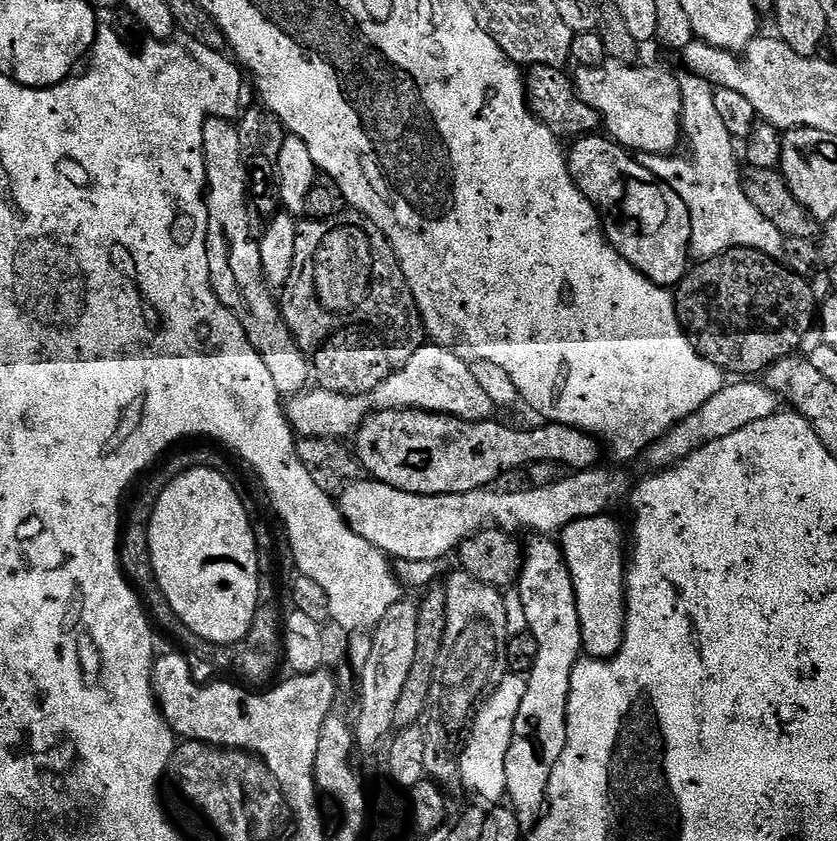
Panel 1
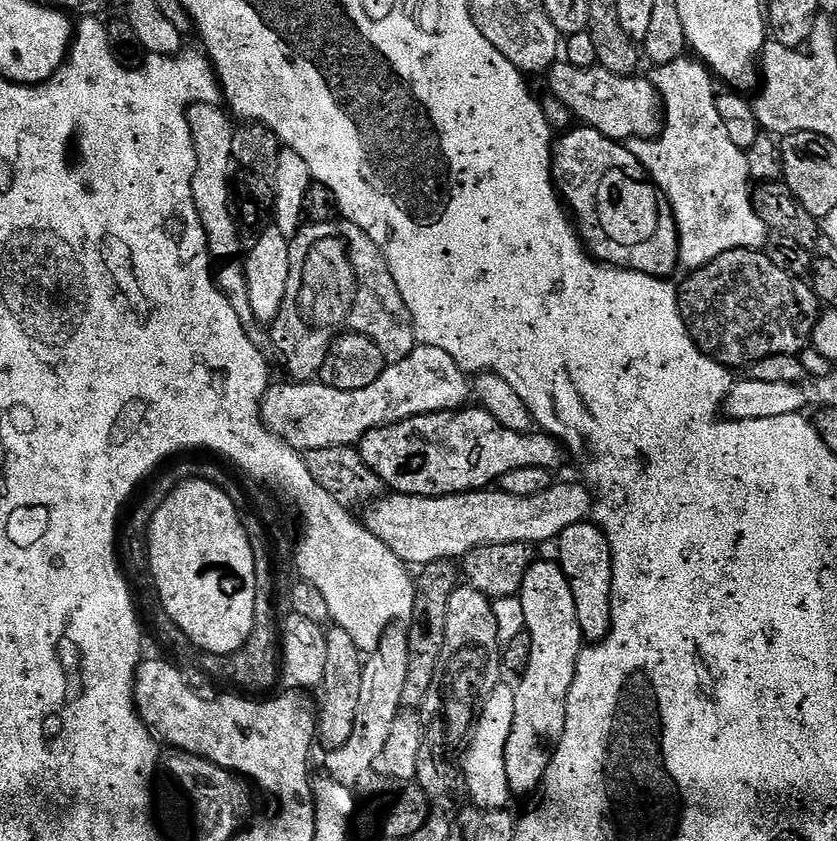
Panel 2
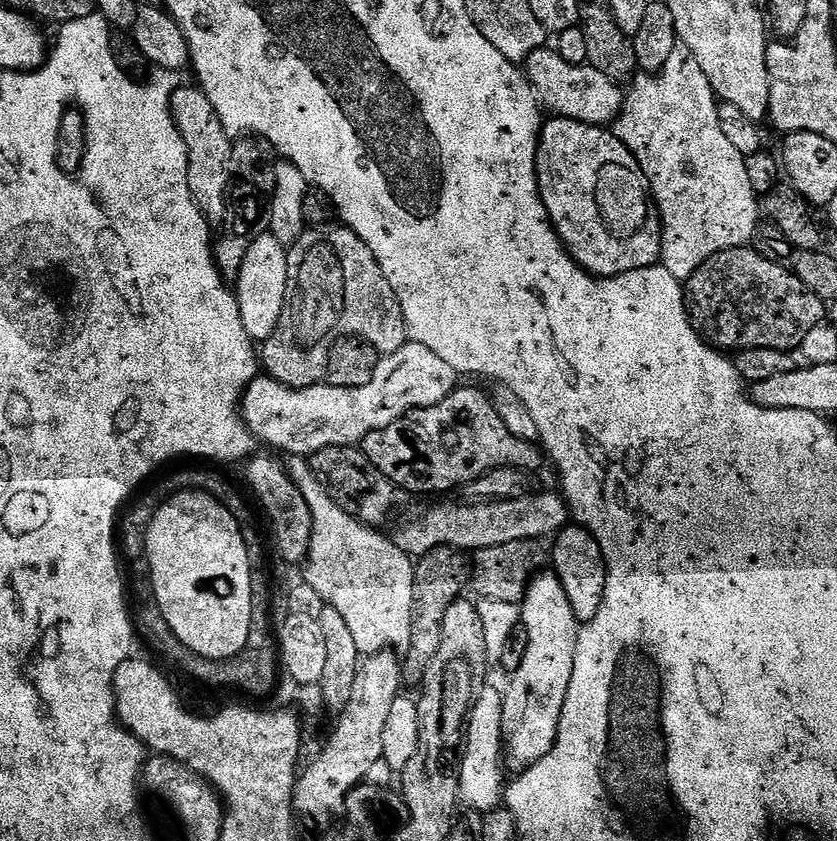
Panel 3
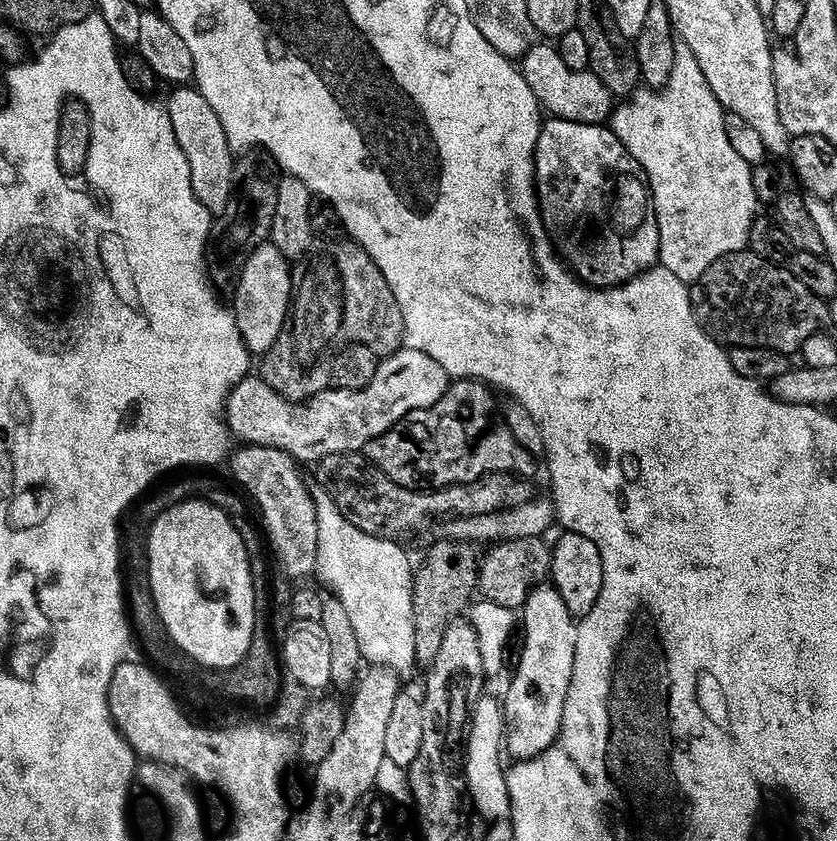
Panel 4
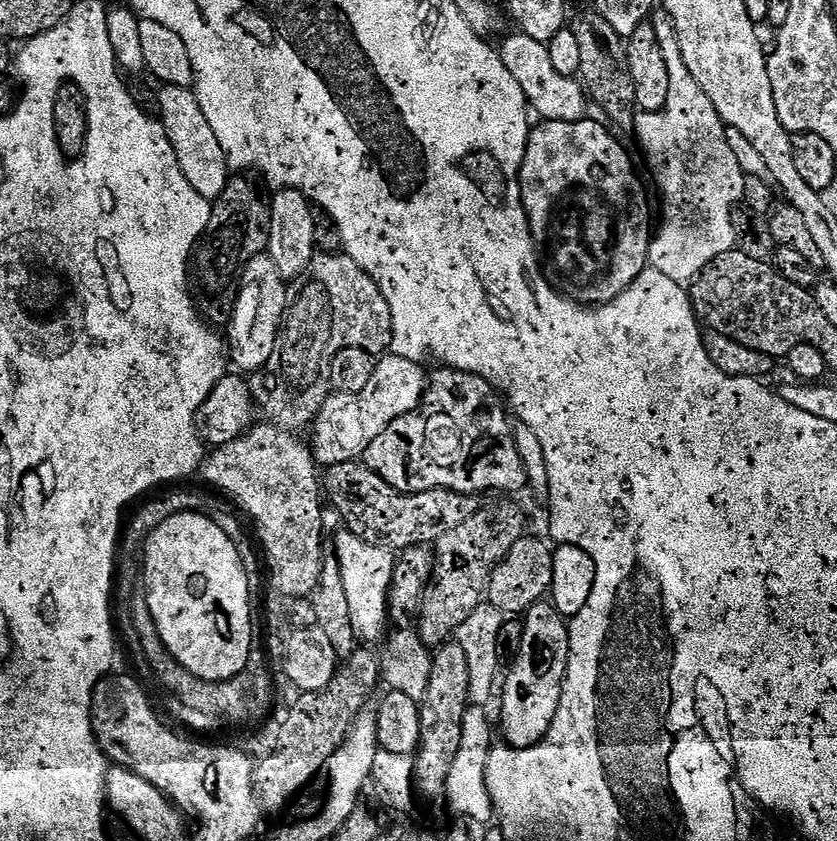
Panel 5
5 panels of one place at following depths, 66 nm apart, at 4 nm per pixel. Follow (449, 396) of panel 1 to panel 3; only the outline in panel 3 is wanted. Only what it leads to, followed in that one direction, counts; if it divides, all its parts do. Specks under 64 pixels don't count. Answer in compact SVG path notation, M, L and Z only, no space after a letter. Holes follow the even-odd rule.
M407 343L393 356L384 356L377 363L374 378L366 386L357 388L335 388L333 384L321 382L312 388L287 388L267 374L257 375L244 392L240 402L240 414L249 432L257 441L269 444L277 453L289 452L292 458L311 458L315 452L327 448L350 448L359 445L371 432L382 430L418 408L429 408L442 402L458 387L458 374L434 350L426 350L421 344Z

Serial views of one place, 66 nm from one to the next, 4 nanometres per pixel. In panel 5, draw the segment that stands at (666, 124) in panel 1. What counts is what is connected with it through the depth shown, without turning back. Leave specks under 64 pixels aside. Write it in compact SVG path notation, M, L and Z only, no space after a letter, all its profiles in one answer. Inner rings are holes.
M515 34L504 45L498 48L502 62L510 74L514 74L514 82L522 86L522 94L526 94L529 109L540 115L541 121L578 122L589 115L590 101L584 91L583 83L573 77L564 77L554 70L550 62L550 50L547 43L535 41L523 34Z

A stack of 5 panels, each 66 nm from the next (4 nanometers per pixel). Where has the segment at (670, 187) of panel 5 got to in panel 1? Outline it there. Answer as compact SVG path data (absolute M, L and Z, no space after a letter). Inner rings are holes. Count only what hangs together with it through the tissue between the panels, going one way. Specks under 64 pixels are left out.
M684 74L679 77L682 110L680 126L683 139L688 139L688 156L665 154L663 156L639 157L642 166L650 170L662 183L668 184L686 202L690 210L692 227L691 255L696 258L716 256L731 248L753 248L773 258L783 257L786 252L786 237L774 222L766 222L744 193L741 165L736 165L734 137L714 107L716 88L701 76Z

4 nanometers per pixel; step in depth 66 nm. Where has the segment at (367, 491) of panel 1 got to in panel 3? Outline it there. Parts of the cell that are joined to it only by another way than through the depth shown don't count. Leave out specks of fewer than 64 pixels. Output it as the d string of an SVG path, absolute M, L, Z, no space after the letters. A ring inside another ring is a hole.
M544 492L541 496L539 493L531 500L518 502L500 500L491 504L448 504L445 508L432 508L421 520L410 521L397 536L394 536L394 543L409 556L419 558L427 552L433 552L435 548L442 547L475 550L523 540L543 541L544 536L555 537L570 520L570 509L565 504L563 495L553 492Z

